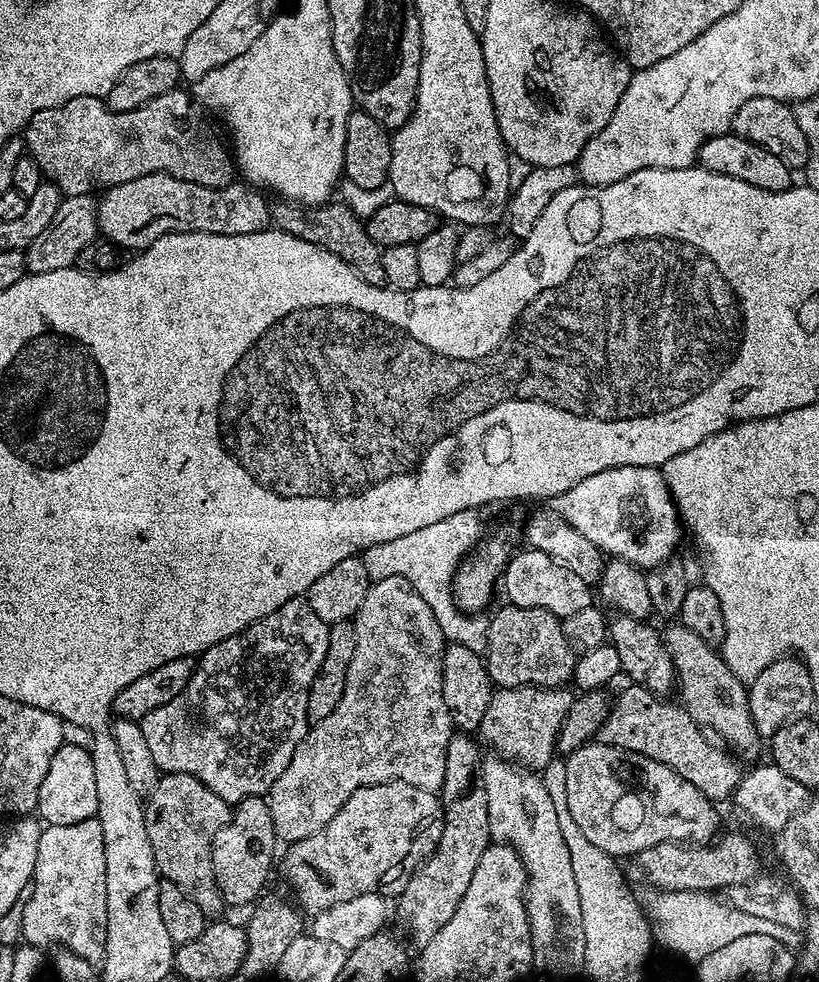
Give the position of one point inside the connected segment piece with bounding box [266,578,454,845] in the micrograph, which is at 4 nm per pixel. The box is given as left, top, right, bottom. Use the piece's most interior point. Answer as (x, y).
(392, 724)

